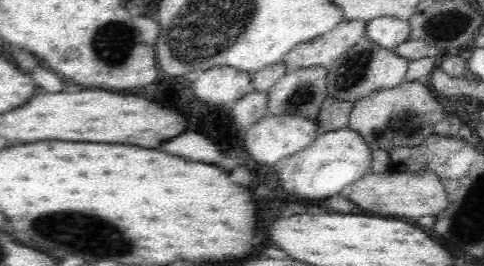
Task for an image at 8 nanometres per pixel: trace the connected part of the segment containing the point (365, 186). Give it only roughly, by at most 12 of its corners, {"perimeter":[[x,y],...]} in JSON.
{"perimeter":[[430,170],[367,173],[341,196],[397,218],[435,216],[449,204]]}

